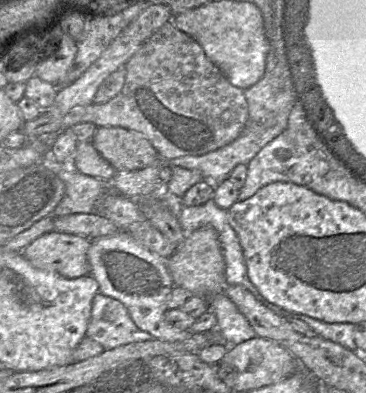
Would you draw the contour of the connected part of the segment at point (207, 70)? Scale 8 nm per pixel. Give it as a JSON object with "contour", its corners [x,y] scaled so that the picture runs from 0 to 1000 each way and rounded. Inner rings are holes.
{"contour":[[[473,53],[445,61],[342,163],[344,198],[333,229],[290,262],[249,262],[164,280],[148,265],[85,308],[66,308],[57,333],[74,351],[112,341],[167,338],[197,321],[246,310],[265,323],[333,323],[374,333],[418,369],[437,405],[546,397],[639,359],[678,303],[678,265],[667,229],[637,219],[609,186],[563,145],[552,120],[484,74]]]}

